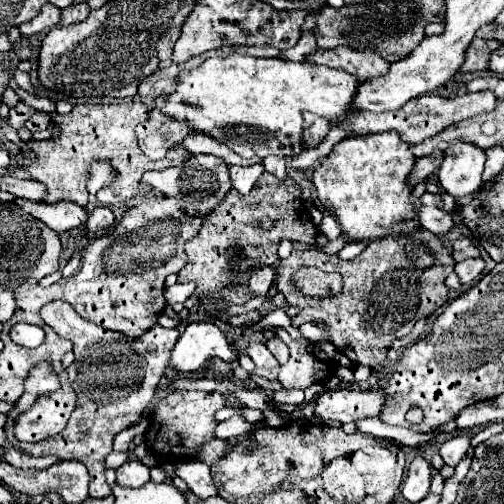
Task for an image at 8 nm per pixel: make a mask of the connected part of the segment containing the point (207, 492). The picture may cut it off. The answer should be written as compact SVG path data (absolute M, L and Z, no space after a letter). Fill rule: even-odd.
M181 462L175 470L175 474L189 486L189 490L199 498L207 500L211 496L219 496L217 488L211 478L211 470L207 464L201 462Z

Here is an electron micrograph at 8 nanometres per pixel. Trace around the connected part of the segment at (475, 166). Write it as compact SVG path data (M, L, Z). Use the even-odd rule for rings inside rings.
M453 144L443 154L439 166L439 186L453 198L471 196L481 188L485 152L473 144Z

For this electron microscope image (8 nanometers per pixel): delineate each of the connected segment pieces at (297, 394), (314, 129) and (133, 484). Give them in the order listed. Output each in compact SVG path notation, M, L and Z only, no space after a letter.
M300 390L275 391L273 401L300 406L304 400L304 397L302 397L302 395L302 391Z
M307 112L303 118L305 118L303 142L305 142L305 146L307 146L307 148L317 146L317 144L327 136L327 132L331 130L331 124L329 124L327 120L319 118L319 116L315 116L315 118L317 118L317 122L311 122L311 112Z
M129 460L117 468L117 484L125 488L141 488L149 482L149 466L141 464L139 460Z

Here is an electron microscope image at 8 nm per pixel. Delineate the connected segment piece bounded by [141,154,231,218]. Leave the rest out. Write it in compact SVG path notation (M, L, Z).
M197 154L197 156L189 158L187 164L183 164L181 168L145 172L141 178L141 184L161 192L163 196L179 200L185 214L191 218L207 218L215 210L215 206L223 200L223 196L227 196L227 192L231 190L227 164L221 158L211 156L211 154Z

